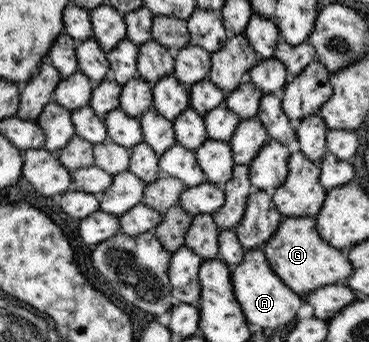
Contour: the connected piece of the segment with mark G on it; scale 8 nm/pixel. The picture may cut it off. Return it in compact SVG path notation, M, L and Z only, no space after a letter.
M283 217L274 235L260 249L272 271L300 298L324 285L344 284L352 273L346 253L320 239L315 217Z

